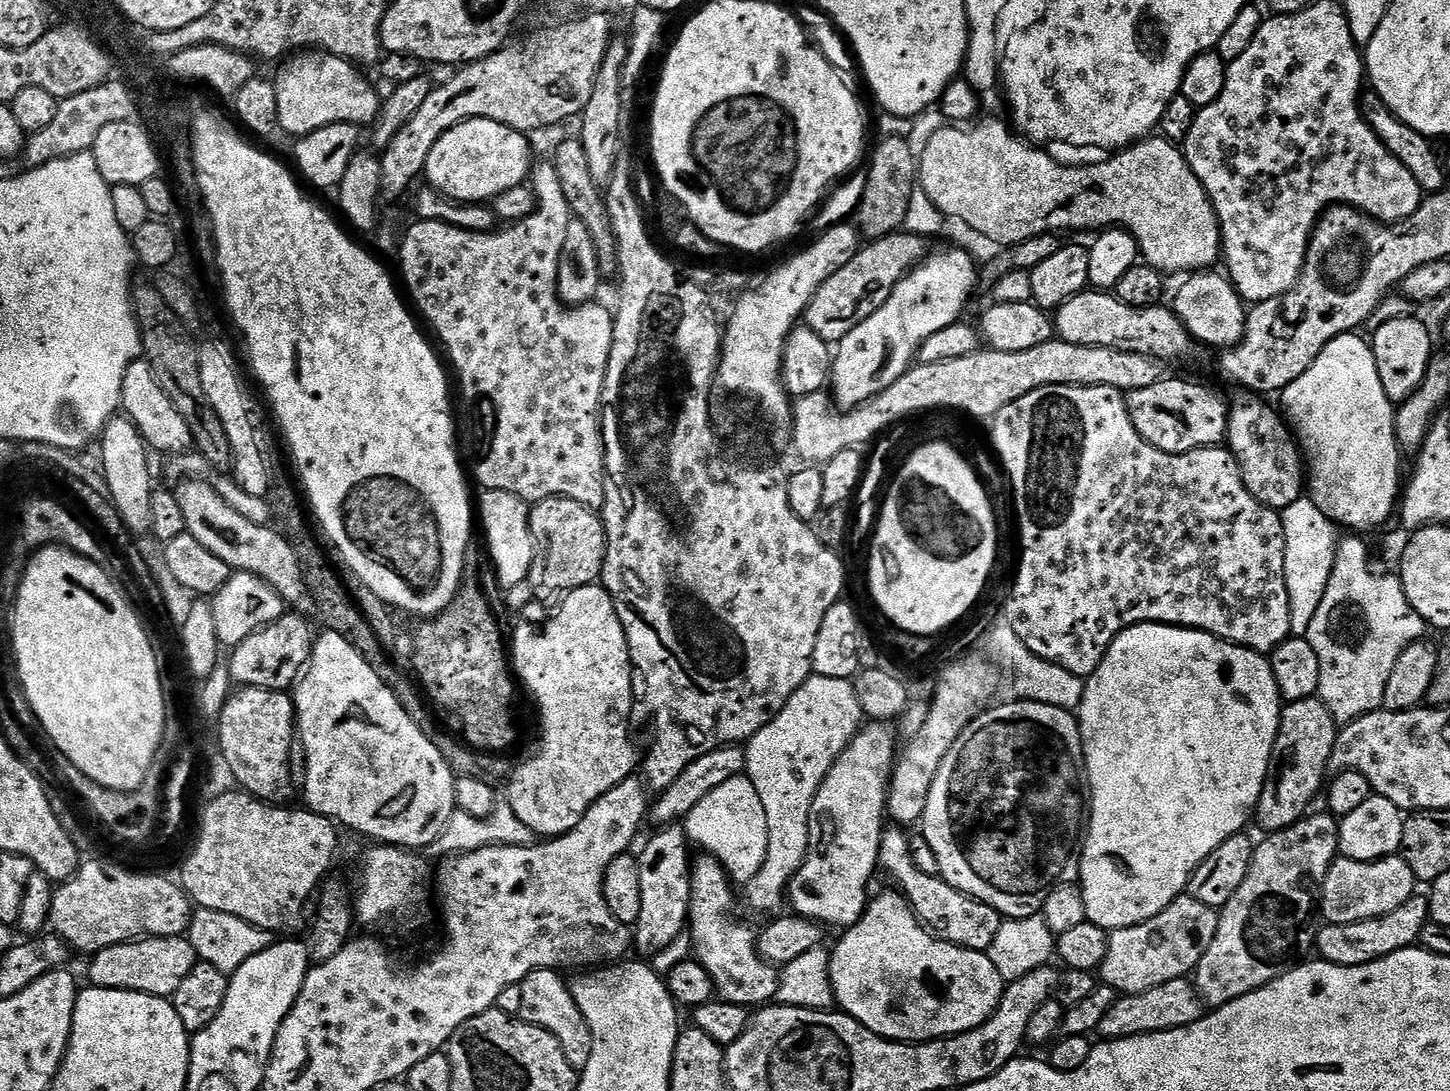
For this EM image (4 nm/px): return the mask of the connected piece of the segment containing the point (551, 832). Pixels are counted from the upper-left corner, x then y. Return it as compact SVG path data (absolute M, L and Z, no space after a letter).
M599 583L587 584L578 590L569 592L557 604L560 605L557 606L556 613L551 616L544 609L547 607L543 603L529 602L523 612L519 613L517 620L520 621L516 624L516 633L510 636L510 660L514 665L515 675L519 679L520 676L524 679L525 686L532 691L532 696L536 699L537 706L540 707L540 724L544 727L544 737L540 740L540 749L537 750L536 756L530 757L525 764L518 765L516 773L509 778L506 802L512 807L514 814L518 814L521 822L540 838L564 836L570 830L574 830L574 826L578 826L578 822L582 822L582 814L586 814L586 810L590 810L590 806L594 802L598 802L598 798L602 798L602 794L606 794L606 790L618 786L618 782L629 779L635 773L632 771L635 768L637 771L638 768L636 748L632 745L631 738L628 737L628 715L632 712L632 676L634 680L634 669L628 653L626 634L622 630L622 622L616 613L616 604L613 602L610 593Z

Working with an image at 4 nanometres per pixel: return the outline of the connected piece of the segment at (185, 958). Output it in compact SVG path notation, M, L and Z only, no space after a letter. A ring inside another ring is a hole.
M153 936L104 948L95 953L91 960L92 965L88 968L88 976L92 979L89 980L91 987L170 998L174 990L182 986L182 978L190 974L198 957L194 946L184 936Z

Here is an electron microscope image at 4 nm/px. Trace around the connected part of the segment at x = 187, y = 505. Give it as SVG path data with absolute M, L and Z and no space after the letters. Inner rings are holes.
M184 478L175 485L178 506L182 506L184 527L206 550L218 554L222 562L226 562L238 572L252 573L265 580L280 595L285 605L297 604L297 609L309 607L310 597L304 586L304 575L293 548L281 533L270 527L254 523L250 518L242 518L234 506L218 494L218 490L204 478Z

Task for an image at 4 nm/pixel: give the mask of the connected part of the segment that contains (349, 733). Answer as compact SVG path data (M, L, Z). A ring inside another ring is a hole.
M321 631L315 637L312 645L312 659L308 662L308 667L304 669L299 680L294 685L294 703L296 706L296 730L298 733L299 747L304 747L304 800L309 809L317 812L319 816L327 816L329 820L337 825L345 824L348 828L353 828L356 832L361 832L364 836L369 836L372 842L379 842L384 846L399 846L409 850L421 850L427 846L435 845L436 839L442 834L446 822L450 822L450 814L455 812L456 807L456 782L457 777L452 775L450 766L438 754L438 746L426 733L415 724L402 710L398 698L391 690L384 685L382 678L374 674L372 667L362 658L362 654L342 634L337 632Z

